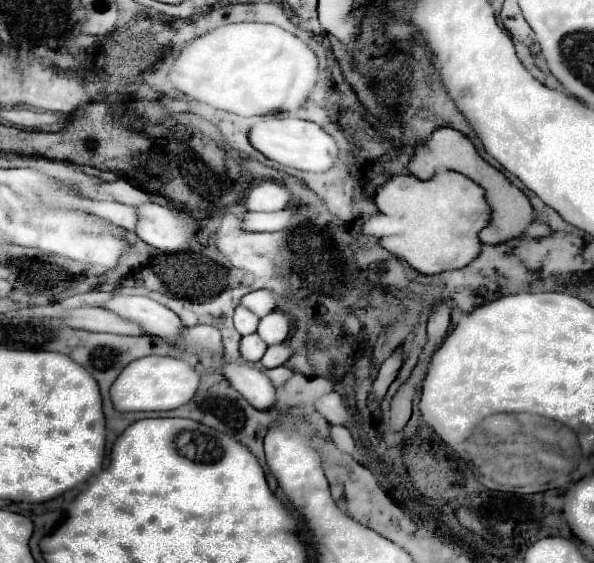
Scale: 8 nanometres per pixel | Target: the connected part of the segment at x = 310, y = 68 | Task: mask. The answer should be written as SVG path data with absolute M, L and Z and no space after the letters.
M231 23L189 41L173 61L169 83L215 109L235 115L267 115L303 103L317 81L317 57L305 41L265 23Z

